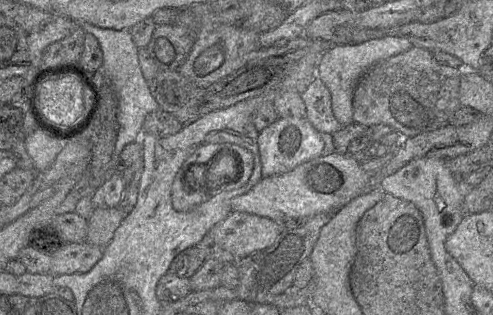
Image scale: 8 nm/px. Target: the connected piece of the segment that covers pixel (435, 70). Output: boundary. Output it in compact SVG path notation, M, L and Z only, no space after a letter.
M412 46L409 50L403 53L392 56L388 59L382 60L374 64L362 75L353 94L353 101L352 101L353 122L357 124L361 124L365 127L370 127L372 125L377 125L377 124L384 124L391 127L396 132L398 132L402 138L410 138L424 132L436 130L448 124L448 121L450 117L454 114L454 112L460 107L462 107L459 100L459 88L460 88L461 75L463 71L464 71L464 68L454 68L454 67L440 64L434 59L431 51L427 49L417 47L417 46Z

